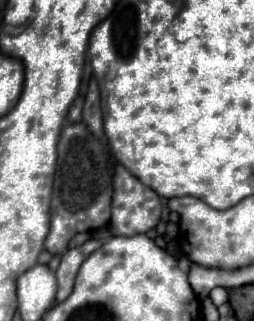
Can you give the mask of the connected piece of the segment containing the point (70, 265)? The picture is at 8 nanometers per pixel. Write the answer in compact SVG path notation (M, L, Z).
M90 239L86 241L84 245L80 247L74 247L70 251L66 251L60 259L60 267L56 271L56 277L58 277L58 295L56 295L56 301L64 301L70 293L72 293L72 287L74 287L74 279L76 279L76 273L82 265L82 261L100 247L102 243L98 239Z

